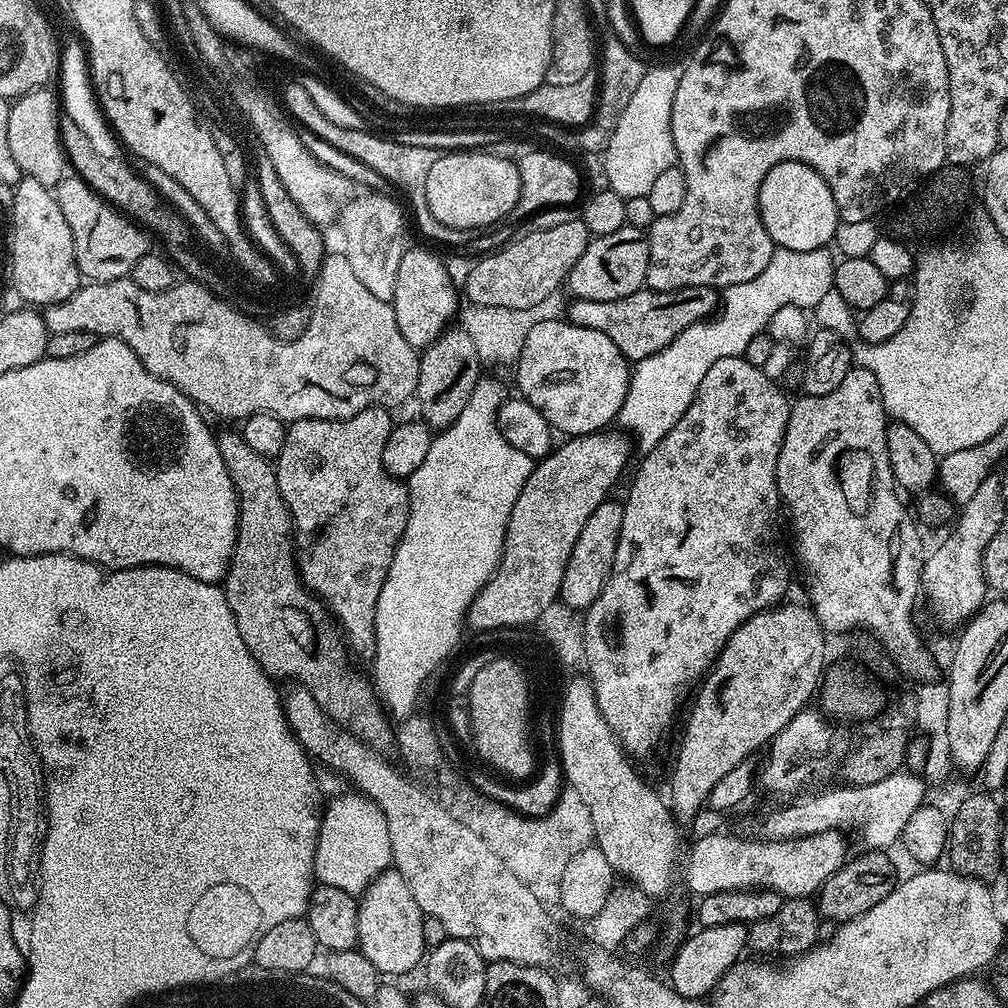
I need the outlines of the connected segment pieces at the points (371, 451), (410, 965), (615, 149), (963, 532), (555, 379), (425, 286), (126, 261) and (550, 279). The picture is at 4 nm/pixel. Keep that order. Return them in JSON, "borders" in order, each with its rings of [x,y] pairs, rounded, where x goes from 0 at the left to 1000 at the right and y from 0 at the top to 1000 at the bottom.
{"borders":[[[[374,403],[359,407],[342,417],[289,418],[286,421],[284,438],[272,456],[276,486],[290,512],[292,532],[297,540],[296,566],[302,581],[321,596],[343,632],[344,642],[350,652],[372,652],[371,613],[375,589],[379,589],[387,558],[403,526],[407,510],[404,479],[388,472],[380,462],[380,443],[391,424],[391,417],[385,409],[388,408],[384,404]]],[[[386,863],[373,869],[355,893],[355,942],[382,969],[395,970],[400,964],[409,964],[418,959],[423,948],[421,935],[421,904],[411,895],[411,887],[407,887],[407,879],[403,879],[403,871],[392,863]]],[[[674,63],[659,63],[656,67],[644,66],[637,81],[633,81],[633,89],[629,89],[621,109],[617,109],[617,117],[613,117],[603,146],[597,152],[602,186],[620,198],[641,194],[645,184],[661,168],[672,162],[665,113],[669,105],[669,93],[673,93],[673,81],[678,72],[679,68]]],[[[991,471],[980,472],[978,478],[970,482],[968,489],[957,500],[951,501],[950,511],[946,516],[948,525],[945,526],[944,532],[938,533],[926,548],[924,545],[920,549],[913,578],[919,595],[921,591],[921,599],[925,602],[926,609],[931,611],[935,618],[955,620],[976,602],[982,587],[980,579],[976,576],[976,544],[982,542],[982,534],[989,532],[997,523],[996,504],[998,498],[994,494],[994,477]]],[[[547,315],[534,319],[523,332],[517,351],[510,360],[512,381],[516,384],[515,392],[528,400],[544,416],[545,422],[553,430],[561,429],[561,434],[580,433],[602,426],[606,422],[603,420],[606,417],[608,420],[614,414],[617,399],[621,395],[625,372],[624,358],[620,357],[613,343],[609,343],[609,339],[601,335],[601,331],[569,323],[560,315],[554,316]]],[[[402,245],[399,261],[395,264],[391,296],[387,301],[391,315],[395,315],[395,327],[399,327],[399,335],[403,335],[409,345],[425,345],[449,320],[452,290],[454,294],[453,283],[452,286],[448,283],[448,274],[444,271],[443,264],[427,247]]],[[[64,174],[56,184],[54,193],[73,240],[73,256],[84,279],[104,282],[130,275],[133,260],[149,248],[149,234],[140,223],[119,207],[102,198],[80,175]]],[[[578,217],[560,218],[533,230],[524,230],[513,236],[509,242],[501,244],[497,250],[480,254],[464,270],[458,282],[458,290],[469,298],[472,306],[488,305],[516,311],[518,308],[534,304],[534,300],[547,298],[563,279],[565,268],[577,248],[581,248],[585,237],[583,226]]]]}

